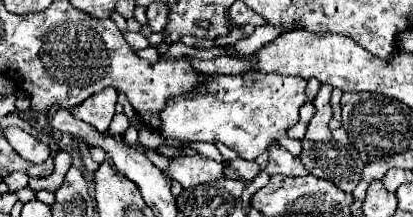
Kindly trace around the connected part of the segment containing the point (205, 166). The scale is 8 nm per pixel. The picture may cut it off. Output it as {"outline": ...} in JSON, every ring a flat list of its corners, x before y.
{"outline":[[203,155,177,157,165,169,165,175,183,185,183,189,197,187,209,179,223,179,223,165]]}

